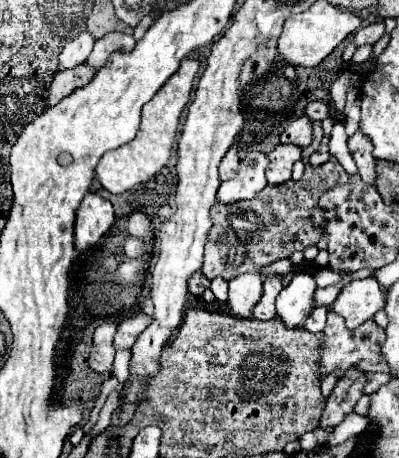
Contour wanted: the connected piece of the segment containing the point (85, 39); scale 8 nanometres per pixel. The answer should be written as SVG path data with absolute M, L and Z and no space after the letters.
M82 32L76 40L70 40L58 56L58 66L54 74L68 70L68 68L76 68L78 64L86 62L88 54L92 52L92 46L94 46L94 38L90 32Z

